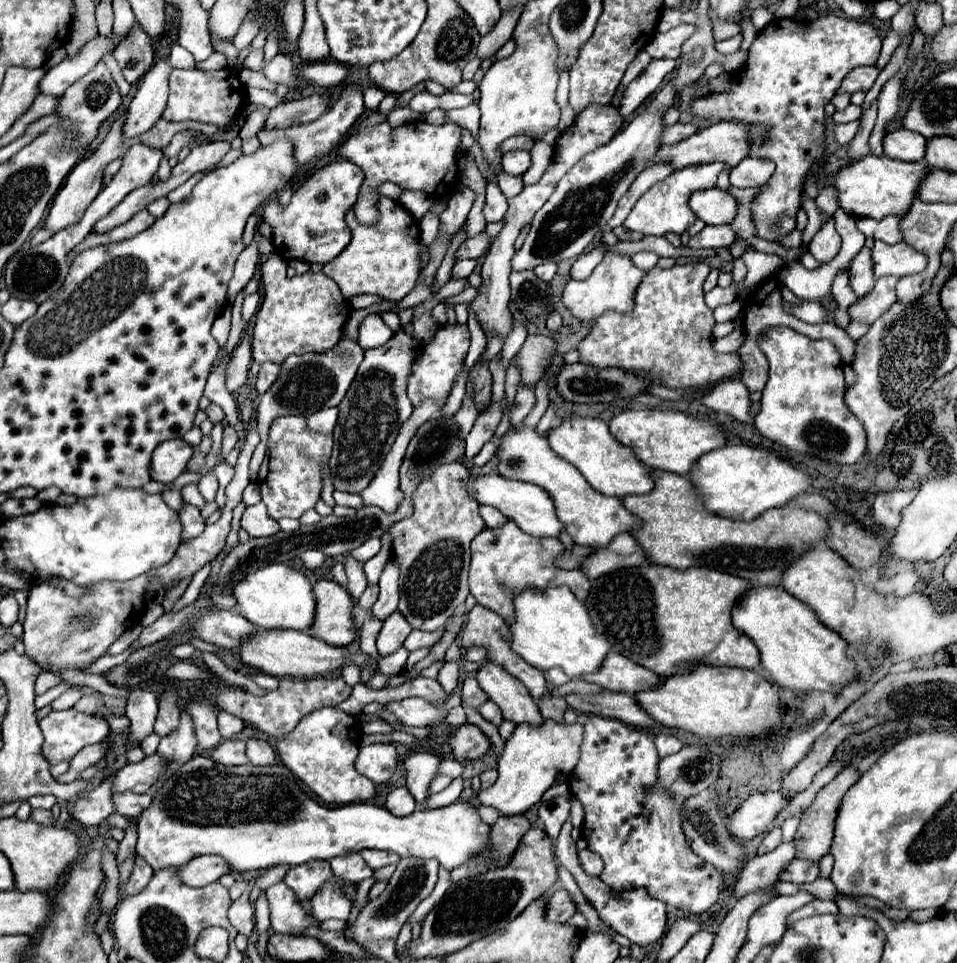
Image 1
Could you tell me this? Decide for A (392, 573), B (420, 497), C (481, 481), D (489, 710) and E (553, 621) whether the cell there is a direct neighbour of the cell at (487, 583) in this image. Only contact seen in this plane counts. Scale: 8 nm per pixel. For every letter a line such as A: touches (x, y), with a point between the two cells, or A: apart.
A: apart
B: touches (470, 559)
C: touches (527, 532)
D: apart
E: touches (543, 589)

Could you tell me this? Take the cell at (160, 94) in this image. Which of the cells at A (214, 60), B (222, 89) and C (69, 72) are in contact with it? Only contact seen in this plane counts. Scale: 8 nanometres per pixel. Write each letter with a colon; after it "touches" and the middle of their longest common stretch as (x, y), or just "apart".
A: apart
B: touches (168, 92)
C: apart

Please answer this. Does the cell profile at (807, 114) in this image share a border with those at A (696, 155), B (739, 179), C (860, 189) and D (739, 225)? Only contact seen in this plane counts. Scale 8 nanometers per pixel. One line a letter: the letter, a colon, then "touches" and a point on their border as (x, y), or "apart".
A: touches (743, 126)
B: touches (769, 160)
C: apart
D: touches (752, 220)

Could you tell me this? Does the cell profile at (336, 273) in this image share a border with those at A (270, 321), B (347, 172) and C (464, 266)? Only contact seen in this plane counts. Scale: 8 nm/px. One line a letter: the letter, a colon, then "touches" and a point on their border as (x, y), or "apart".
A: touches (337, 285)
B: touches (348, 242)
C: apart

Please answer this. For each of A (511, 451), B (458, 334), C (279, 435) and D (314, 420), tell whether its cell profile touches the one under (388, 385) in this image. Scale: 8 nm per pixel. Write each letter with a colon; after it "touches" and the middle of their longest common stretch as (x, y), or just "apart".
A: apart
B: touches (408, 376)
C: touches (332, 446)
D: touches (336, 419)

